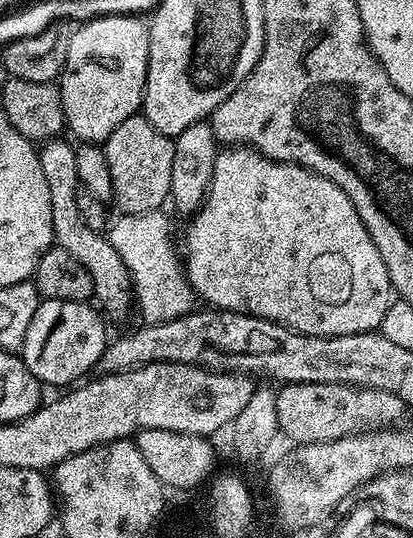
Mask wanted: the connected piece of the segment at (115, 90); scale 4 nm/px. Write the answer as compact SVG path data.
M108 16L84 21L79 29L67 40L67 55L63 73L57 79L63 121L68 131L76 134L76 139L84 142L104 143L107 137L129 116L140 113L149 64L149 26L139 16Z

